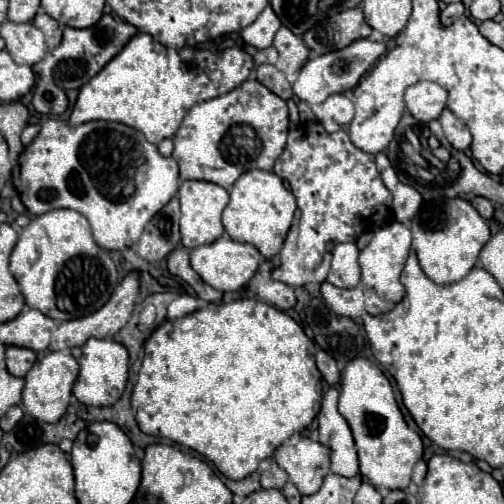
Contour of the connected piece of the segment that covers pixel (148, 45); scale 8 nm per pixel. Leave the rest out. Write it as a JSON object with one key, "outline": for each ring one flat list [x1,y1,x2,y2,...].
{"outline":[[136,34,88,84,82,86,68,122,74,126,90,120,122,122,126,126,140,130,148,142,158,144,160,140,172,138,176,134,178,126,182,124,182,118,194,104,234,90,250,76,252,68,254,68,252,56,240,50,238,46,226,48,222,52,210,52,210,50,198,50,198,48,194,48,194,52,170,50,168,46,162,46,160,42,150,38,150,34]]}

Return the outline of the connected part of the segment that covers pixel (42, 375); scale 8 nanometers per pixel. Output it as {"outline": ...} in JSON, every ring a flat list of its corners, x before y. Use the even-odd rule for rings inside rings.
{"outline":[[66,352,44,354,40,360,34,362,30,372,26,374,26,386,22,392,24,410,40,422,48,422,48,424,58,422,66,414,66,408,72,398,72,388,74,388,74,382,78,380,78,374,80,374,80,366,72,354,66,354]]}

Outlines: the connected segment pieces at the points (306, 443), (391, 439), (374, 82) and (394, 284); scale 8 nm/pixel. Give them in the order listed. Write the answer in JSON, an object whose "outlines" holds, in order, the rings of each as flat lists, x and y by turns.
{"outlines":[[[302,438,298,444,282,444,274,452,274,460,286,474,290,482,296,484,300,494,314,494,322,486,324,476,330,472,328,448,310,438]],[[354,358,342,374,338,412,350,422,354,442,358,448,360,474,378,490,404,490,410,484,412,468,424,454,420,436,406,424,394,388,384,372,368,358]],[[394,46,388,50,378,62,372,66,372,70,366,72,366,76,360,80,360,84,354,88,354,108,356,116,350,122,350,136,354,146,368,154,382,152,388,142,394,136,394,130,406,110,404,104,404,90,418,80,422,80,422,54,418,54,410,46]],[[392,222,384,228,380,228,372,242,360,252,360,266,362,266,362,286,366,292,366,312,376,316,376,314,384,314,386,310,392,310,404,296,406,296,406,288,400,282,400,274,404,268,404,262,408,258,412,250,412,234,406,226,402,226,400,222]]]}

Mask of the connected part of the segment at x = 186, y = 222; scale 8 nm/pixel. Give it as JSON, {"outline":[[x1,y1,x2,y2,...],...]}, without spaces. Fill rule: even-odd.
{"outline":[[186,180,180,184,178,198,180,198,180,208,182,208,180,234,182,234,182,246,186,250,192,250,202,244,210,244,224,234,220,214,226,208,230,196,222,186,212,184,212,182,202,182,202,180]]}

